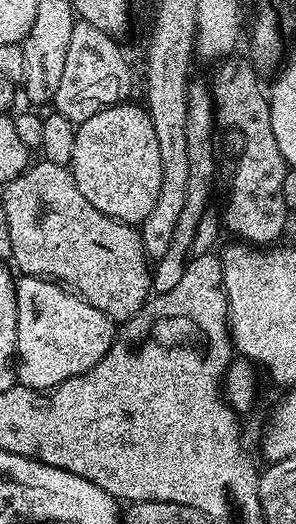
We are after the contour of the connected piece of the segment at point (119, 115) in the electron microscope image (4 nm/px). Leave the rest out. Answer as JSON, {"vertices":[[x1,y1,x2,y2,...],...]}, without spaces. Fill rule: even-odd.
{"vertices":[[131,102,114,103,76,126,69,170,77,189,93,209,120,223,141,225,157,205,161,153,146,106]]}

